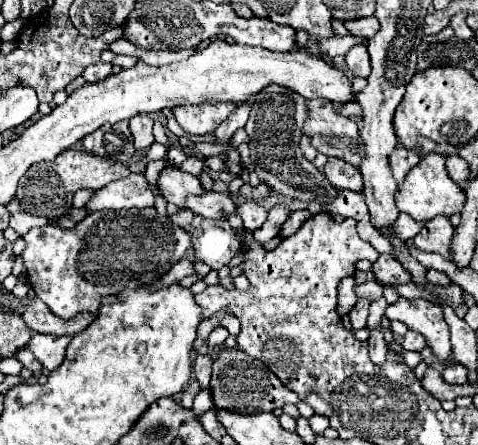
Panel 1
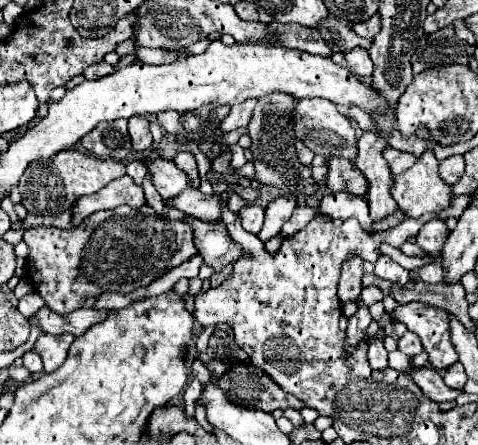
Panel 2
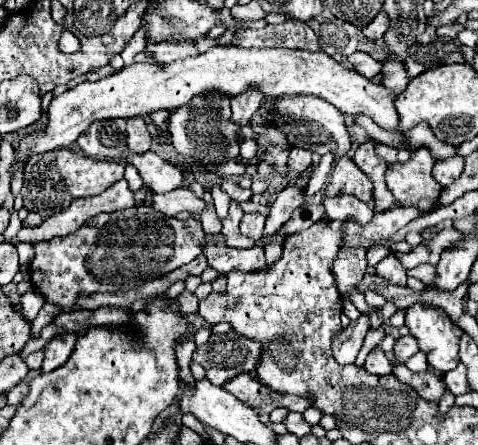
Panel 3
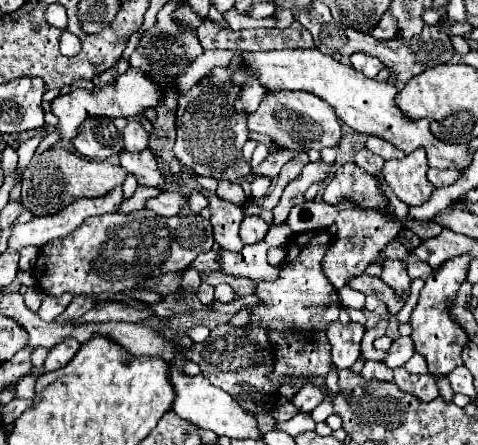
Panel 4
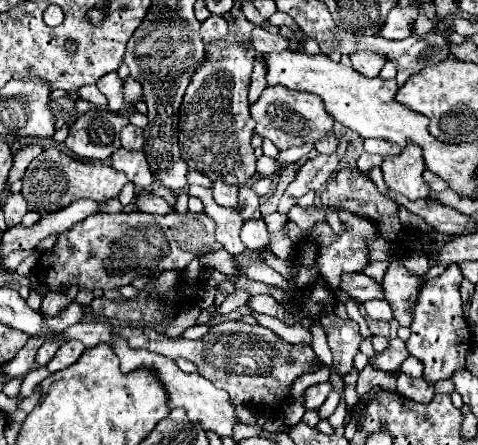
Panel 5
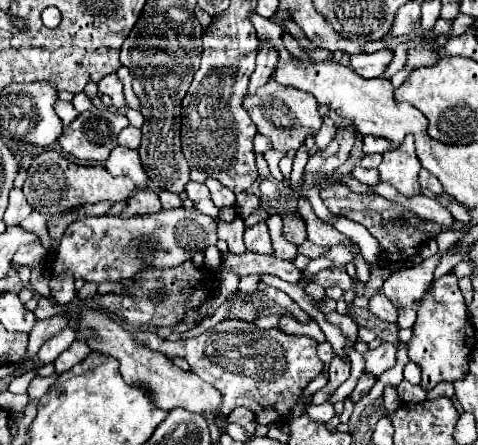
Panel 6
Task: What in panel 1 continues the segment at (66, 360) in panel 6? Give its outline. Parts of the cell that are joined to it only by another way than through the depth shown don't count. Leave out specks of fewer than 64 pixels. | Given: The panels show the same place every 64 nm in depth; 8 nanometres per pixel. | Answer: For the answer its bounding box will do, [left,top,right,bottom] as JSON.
[28,332,72,372]

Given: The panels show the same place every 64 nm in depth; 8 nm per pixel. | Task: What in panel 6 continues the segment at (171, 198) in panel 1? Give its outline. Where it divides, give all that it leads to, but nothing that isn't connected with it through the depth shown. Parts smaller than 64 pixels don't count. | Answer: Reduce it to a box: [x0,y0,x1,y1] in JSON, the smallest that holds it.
[106,146,148,188]

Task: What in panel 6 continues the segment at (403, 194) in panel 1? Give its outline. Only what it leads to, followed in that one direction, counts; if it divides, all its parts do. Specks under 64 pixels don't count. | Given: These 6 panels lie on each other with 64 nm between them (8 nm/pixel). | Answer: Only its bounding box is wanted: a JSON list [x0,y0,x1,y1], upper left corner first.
[378,136,420,196]

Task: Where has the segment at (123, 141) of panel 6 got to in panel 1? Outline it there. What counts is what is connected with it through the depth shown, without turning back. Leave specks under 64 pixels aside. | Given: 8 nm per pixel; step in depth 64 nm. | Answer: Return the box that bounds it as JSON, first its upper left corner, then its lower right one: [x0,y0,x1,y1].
[130,116,154,148]

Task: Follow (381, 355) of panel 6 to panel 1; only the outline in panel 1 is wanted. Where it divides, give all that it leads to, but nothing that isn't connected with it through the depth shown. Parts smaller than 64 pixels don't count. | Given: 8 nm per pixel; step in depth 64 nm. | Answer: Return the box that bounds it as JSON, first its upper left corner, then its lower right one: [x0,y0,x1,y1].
[402,330,426,352]

